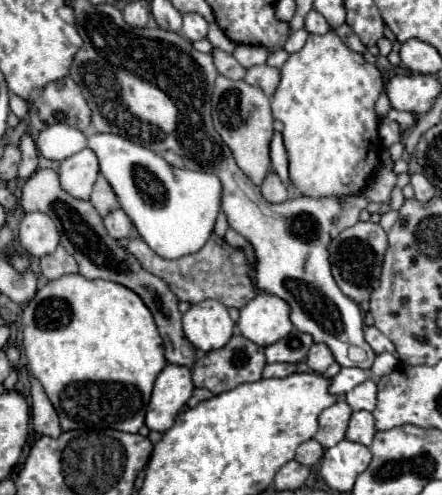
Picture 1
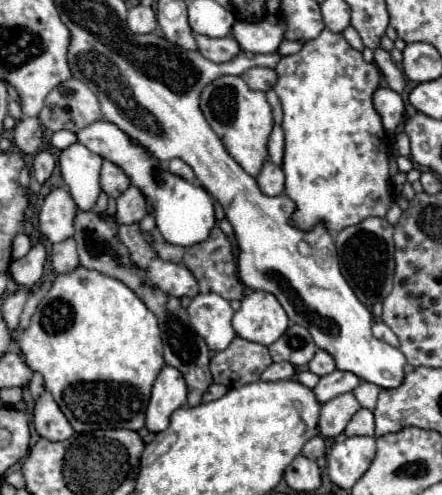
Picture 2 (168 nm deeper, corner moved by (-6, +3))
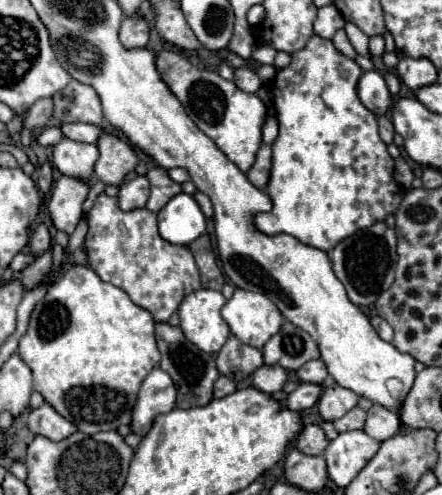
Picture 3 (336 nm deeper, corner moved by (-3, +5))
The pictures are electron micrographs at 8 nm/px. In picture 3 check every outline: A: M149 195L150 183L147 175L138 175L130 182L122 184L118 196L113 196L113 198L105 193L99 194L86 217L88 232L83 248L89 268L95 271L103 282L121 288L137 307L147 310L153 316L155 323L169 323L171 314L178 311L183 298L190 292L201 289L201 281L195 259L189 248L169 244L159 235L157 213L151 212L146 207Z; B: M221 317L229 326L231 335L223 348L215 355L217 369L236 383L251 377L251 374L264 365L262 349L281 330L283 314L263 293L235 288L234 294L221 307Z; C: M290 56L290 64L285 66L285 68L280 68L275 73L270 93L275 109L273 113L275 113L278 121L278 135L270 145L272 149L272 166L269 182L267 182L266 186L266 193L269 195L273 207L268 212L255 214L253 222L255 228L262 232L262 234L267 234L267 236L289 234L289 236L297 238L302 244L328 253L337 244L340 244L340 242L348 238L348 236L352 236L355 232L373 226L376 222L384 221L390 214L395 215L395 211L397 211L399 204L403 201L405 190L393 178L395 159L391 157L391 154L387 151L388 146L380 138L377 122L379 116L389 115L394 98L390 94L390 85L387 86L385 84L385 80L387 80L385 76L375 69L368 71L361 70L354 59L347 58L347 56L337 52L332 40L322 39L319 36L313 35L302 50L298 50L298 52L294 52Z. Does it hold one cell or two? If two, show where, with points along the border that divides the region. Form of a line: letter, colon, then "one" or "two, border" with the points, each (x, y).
A: two, border (118, 196), (118, 205), (124, 210), (145, 207)
B: two, border (231, 335), (234, 334), (244, 343), (261, 349)
C: two, border (363, 71), (356, 82), (356, 93), (360, 101), (378, 116)

